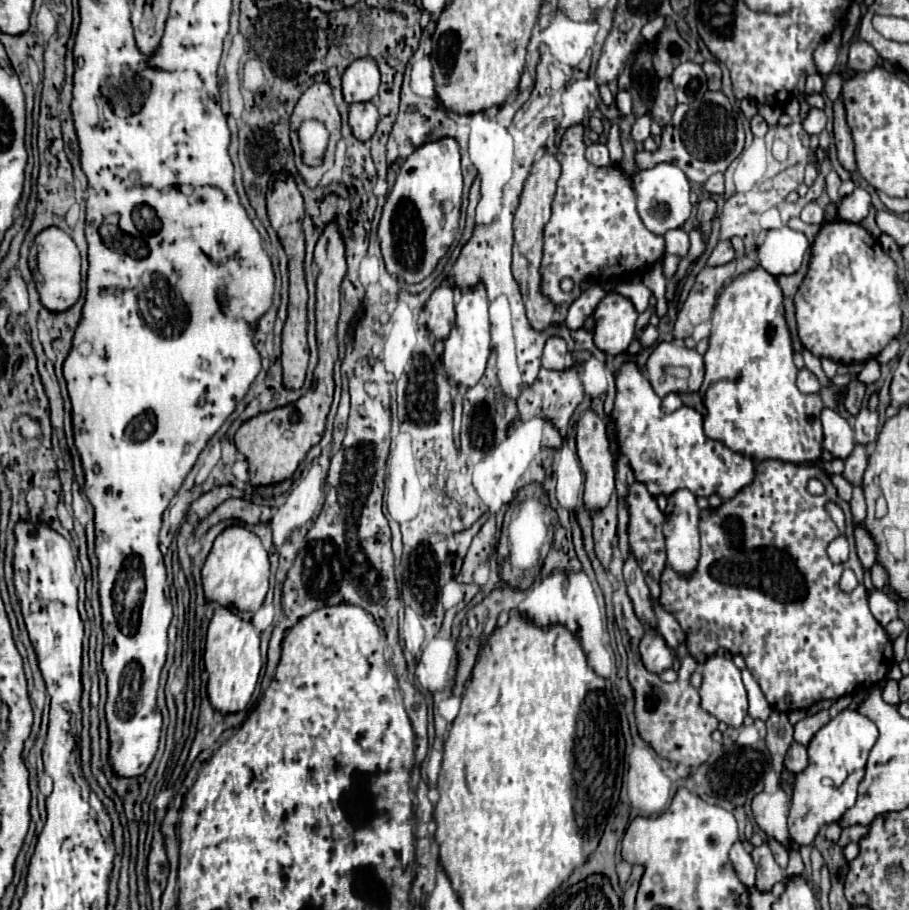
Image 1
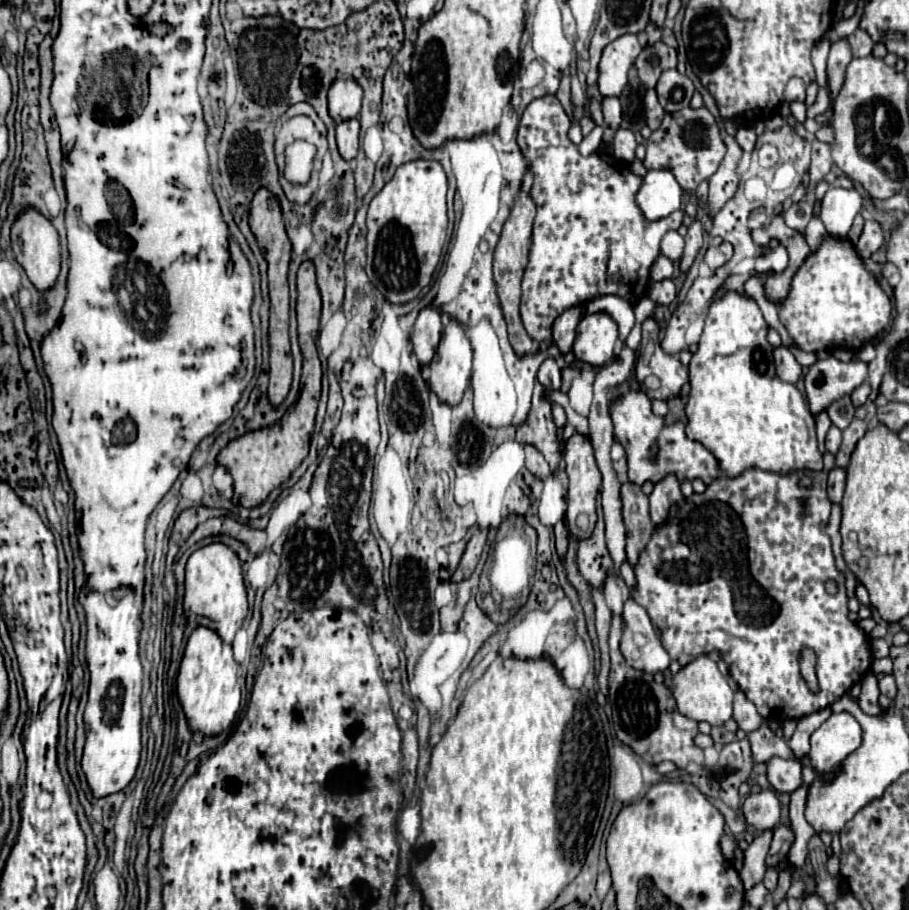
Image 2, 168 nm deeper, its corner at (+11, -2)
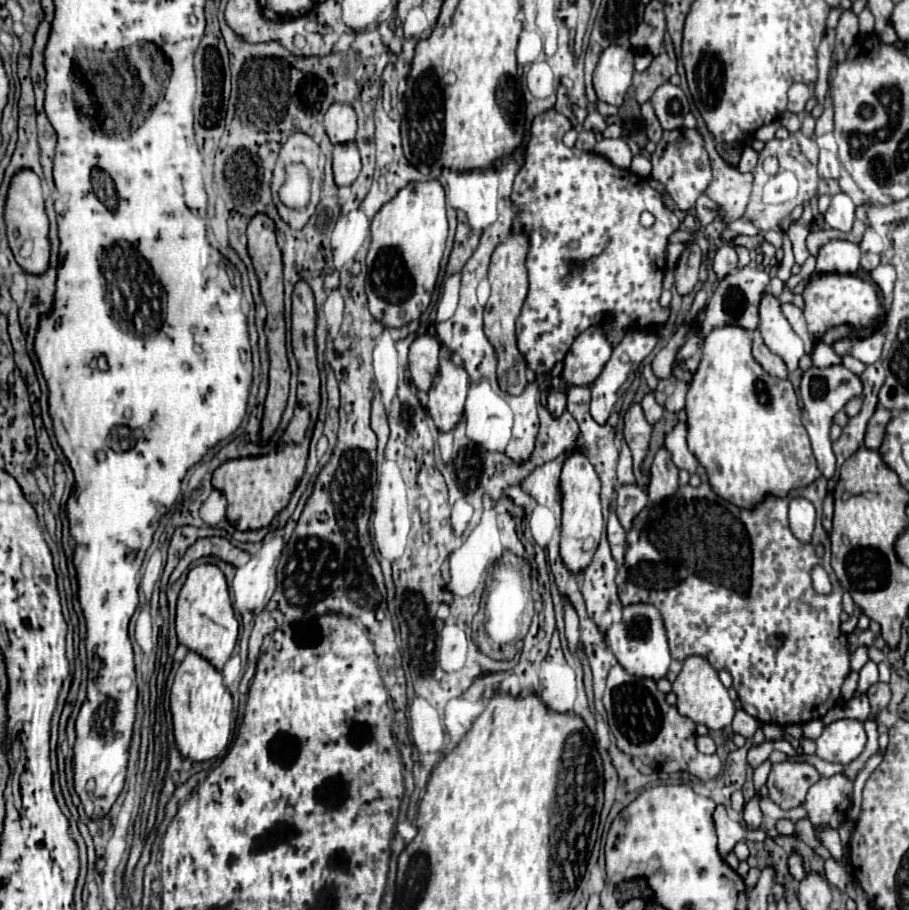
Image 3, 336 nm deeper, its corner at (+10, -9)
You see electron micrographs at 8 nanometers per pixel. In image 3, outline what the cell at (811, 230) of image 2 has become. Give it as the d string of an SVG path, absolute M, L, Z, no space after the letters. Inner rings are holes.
M842 239L828 241L820 253L816 271L818 273L830 273L830 271L842 271L842 273L856 273L860 267L860 249L858 245Z

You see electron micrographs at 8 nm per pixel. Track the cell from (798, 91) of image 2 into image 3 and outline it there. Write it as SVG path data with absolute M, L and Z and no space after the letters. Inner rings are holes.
M794 83L788 91L788 111L792 113L802 113L806 101L810 99L810 89L804 83Z

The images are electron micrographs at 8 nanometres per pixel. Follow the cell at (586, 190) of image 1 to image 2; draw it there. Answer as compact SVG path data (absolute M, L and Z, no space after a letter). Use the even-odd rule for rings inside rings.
M543 96L525 108L517 136L521 152L533 170L531 196L537 204L531 256L523 276L521 320L533 340L547 344L551 342L551 324L565 308L579 306L603 294L615 294L637 304L649 288L649 268L659 256L659 242L663 234L677 230L683 222L683 210L677 210L657 222L647 222L635 204L635 192L641 186L641 178L635 176L625 162L609 156L607 152L593 152L583 158L577 152L577 146L567 138L569 128L571 120L559 100L555 96Z

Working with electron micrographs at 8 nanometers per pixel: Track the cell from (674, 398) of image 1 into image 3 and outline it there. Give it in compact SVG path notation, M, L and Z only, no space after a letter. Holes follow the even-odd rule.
M648 393L648 395L642 399L642 409L644 409L646 421L648 421L650 425L654 425L654 423L658 423L658 421L662 419L664 409L656 403L656 399L654 399L654 395L652 395L652 393Z

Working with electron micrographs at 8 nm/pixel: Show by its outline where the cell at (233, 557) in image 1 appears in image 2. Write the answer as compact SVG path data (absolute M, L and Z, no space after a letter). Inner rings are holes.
M213 542L195 550L185 568L185 614L195 618L201 626L217 630L225 642L233 642L247 612L249 602L239 556L223 542Z

